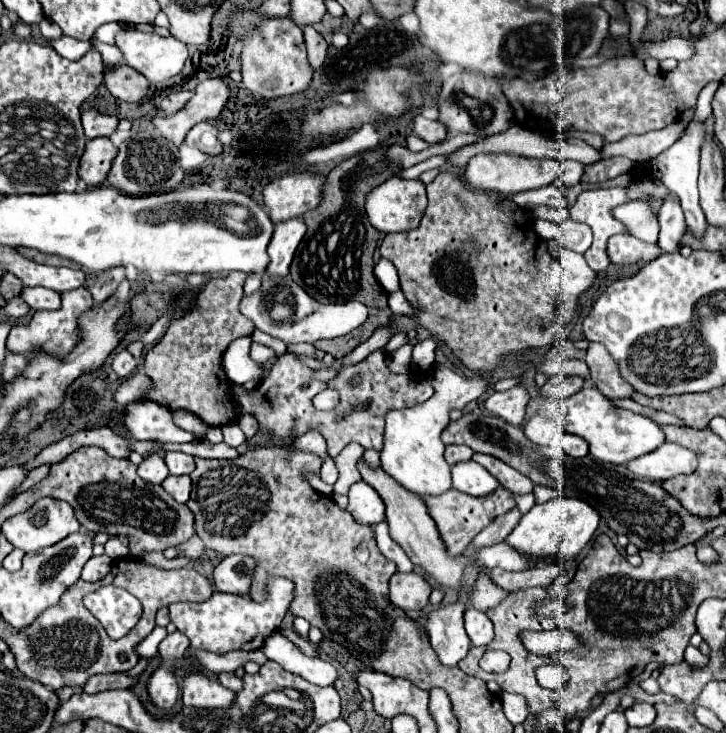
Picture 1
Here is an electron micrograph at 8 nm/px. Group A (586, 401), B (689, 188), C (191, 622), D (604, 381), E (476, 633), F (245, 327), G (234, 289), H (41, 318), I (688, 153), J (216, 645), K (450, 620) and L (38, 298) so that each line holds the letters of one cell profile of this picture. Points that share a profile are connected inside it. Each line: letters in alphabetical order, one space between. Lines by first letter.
A
B I
C J
D
E
F G
H
K
L

